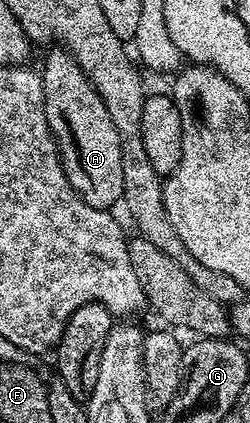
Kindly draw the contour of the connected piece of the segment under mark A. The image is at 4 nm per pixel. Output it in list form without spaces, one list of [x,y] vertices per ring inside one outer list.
[[[53,47],[45,57],[45,66],[40,66],[39,72],[43,83],[43,95],[45,96],[45,114],[47,123],[53,132],[53,138],[57,141],[57,153],[61,156],[61,166],[67,175],[69,185],[79,194],[85,202],[96,209],[112,210],[113,204],[123,198],[123,155],[121,154],[121,140],[119,131],[115,131],[115,123],[111,123],[111,114],[99,99],[91,79],[75,63],[75,59],[66,49]]]

